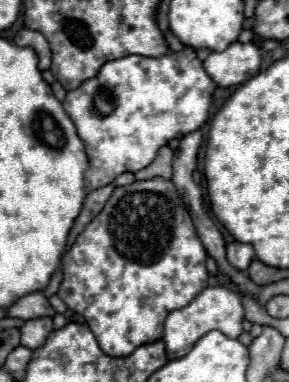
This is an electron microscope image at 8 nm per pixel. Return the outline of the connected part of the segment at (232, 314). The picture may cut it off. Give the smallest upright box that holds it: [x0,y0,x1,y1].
[164,287,244,360]

